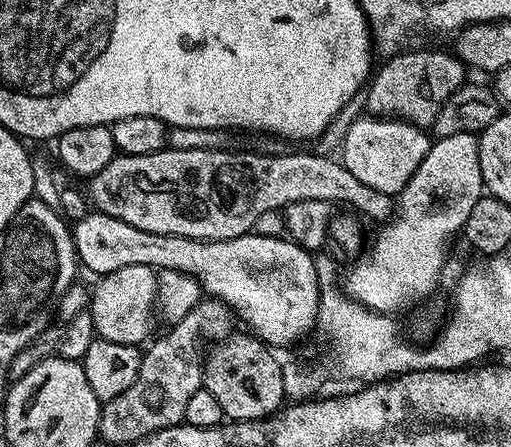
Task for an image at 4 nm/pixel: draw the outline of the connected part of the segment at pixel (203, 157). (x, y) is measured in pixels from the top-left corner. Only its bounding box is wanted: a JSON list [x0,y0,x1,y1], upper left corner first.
[87,148,395,242]

